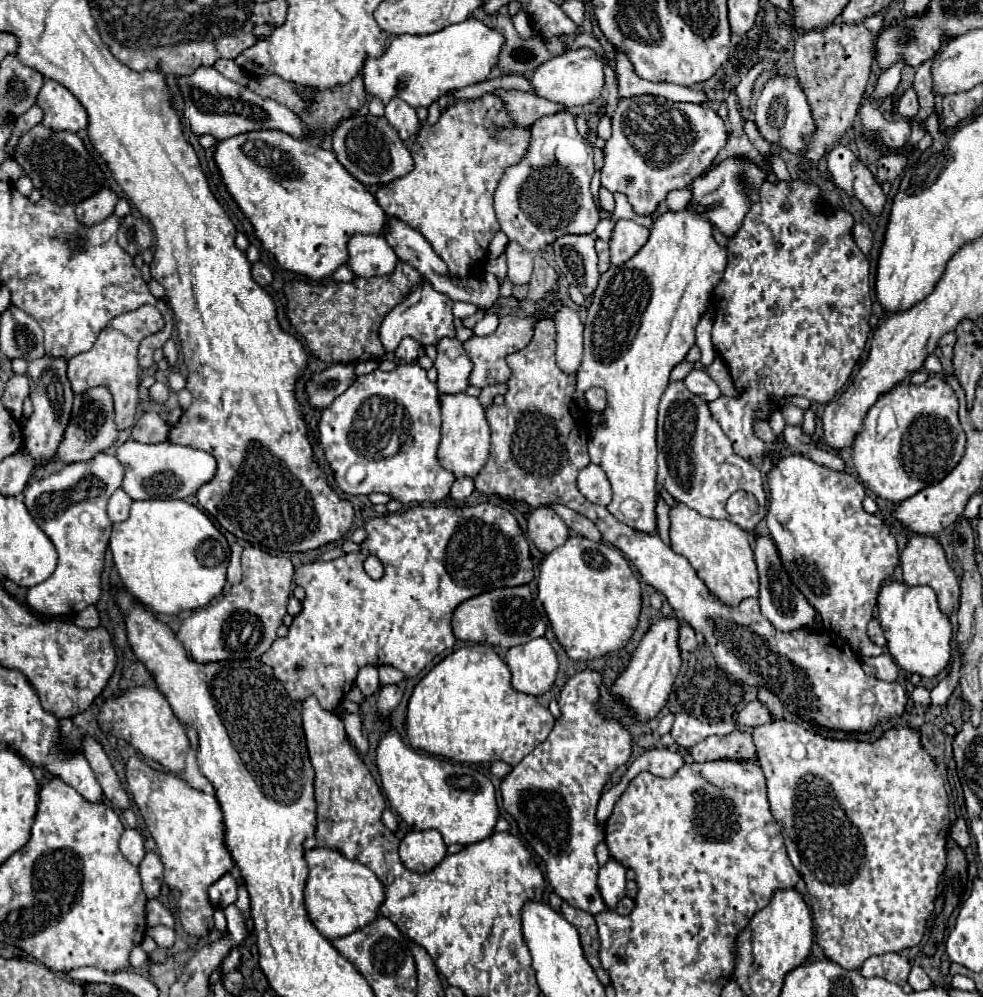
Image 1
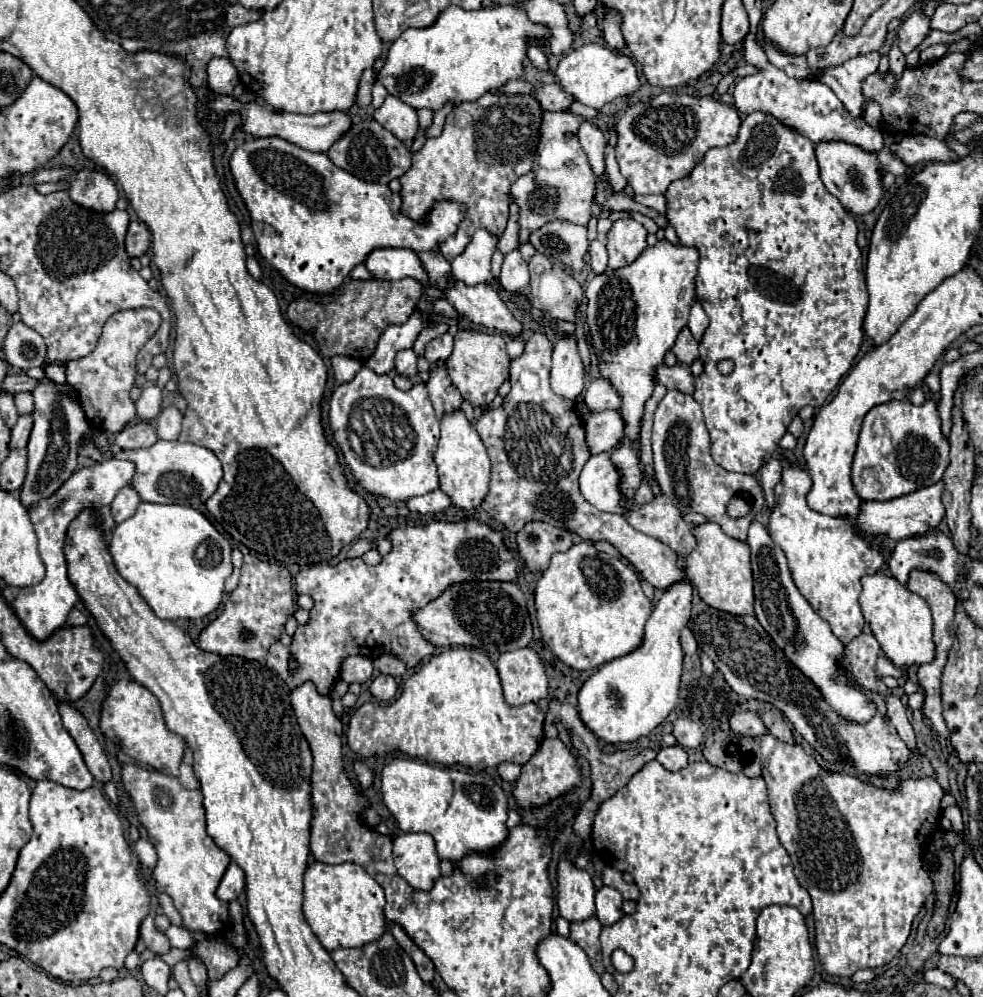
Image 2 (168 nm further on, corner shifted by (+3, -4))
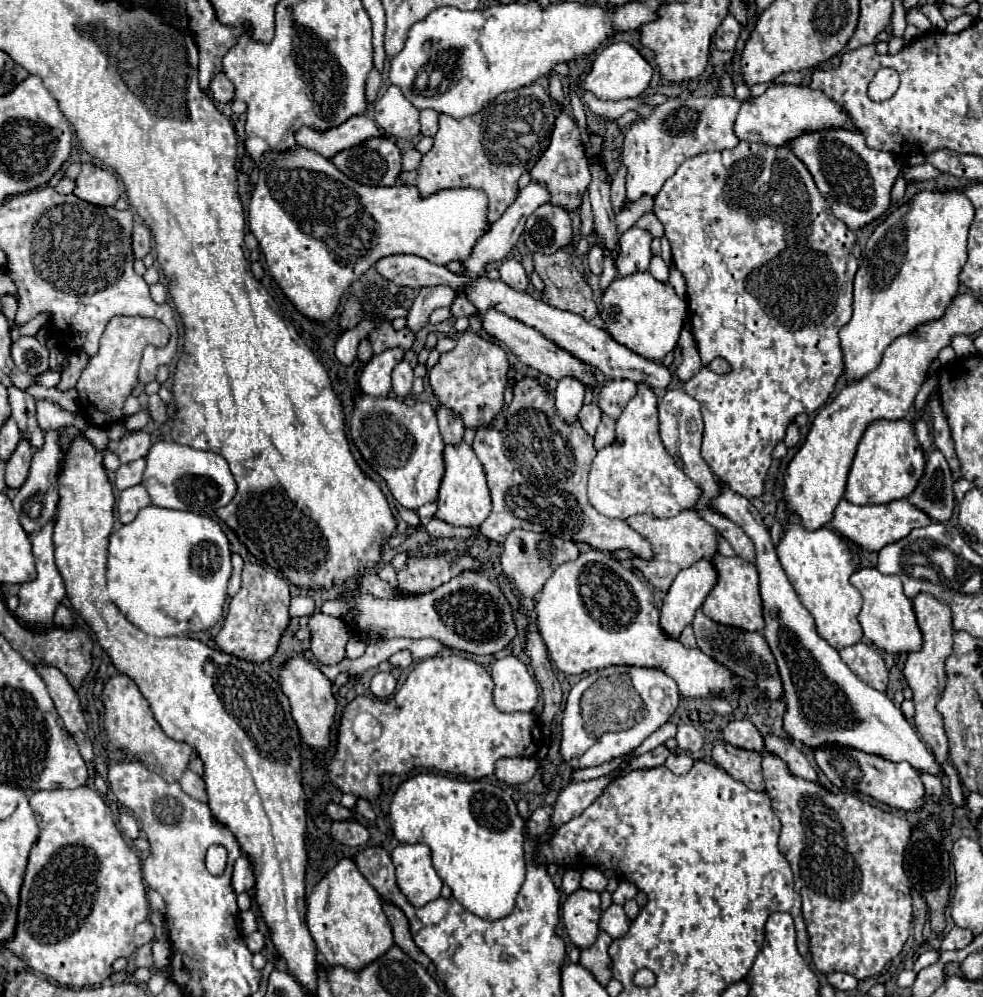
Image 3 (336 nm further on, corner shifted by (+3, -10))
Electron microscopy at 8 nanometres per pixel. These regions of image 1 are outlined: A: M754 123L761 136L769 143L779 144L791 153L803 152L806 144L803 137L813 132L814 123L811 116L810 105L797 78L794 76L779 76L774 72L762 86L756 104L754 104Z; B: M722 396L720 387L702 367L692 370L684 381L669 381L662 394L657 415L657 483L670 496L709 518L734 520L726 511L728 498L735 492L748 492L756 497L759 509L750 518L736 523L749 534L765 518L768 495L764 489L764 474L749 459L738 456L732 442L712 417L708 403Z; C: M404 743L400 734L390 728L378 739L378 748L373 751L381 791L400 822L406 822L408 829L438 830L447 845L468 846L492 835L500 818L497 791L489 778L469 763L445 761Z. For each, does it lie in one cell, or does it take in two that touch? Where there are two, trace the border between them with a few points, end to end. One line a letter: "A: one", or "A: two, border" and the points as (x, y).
A: one
B: two, border (683, 381), (691, 391), (709, 402)
C: one

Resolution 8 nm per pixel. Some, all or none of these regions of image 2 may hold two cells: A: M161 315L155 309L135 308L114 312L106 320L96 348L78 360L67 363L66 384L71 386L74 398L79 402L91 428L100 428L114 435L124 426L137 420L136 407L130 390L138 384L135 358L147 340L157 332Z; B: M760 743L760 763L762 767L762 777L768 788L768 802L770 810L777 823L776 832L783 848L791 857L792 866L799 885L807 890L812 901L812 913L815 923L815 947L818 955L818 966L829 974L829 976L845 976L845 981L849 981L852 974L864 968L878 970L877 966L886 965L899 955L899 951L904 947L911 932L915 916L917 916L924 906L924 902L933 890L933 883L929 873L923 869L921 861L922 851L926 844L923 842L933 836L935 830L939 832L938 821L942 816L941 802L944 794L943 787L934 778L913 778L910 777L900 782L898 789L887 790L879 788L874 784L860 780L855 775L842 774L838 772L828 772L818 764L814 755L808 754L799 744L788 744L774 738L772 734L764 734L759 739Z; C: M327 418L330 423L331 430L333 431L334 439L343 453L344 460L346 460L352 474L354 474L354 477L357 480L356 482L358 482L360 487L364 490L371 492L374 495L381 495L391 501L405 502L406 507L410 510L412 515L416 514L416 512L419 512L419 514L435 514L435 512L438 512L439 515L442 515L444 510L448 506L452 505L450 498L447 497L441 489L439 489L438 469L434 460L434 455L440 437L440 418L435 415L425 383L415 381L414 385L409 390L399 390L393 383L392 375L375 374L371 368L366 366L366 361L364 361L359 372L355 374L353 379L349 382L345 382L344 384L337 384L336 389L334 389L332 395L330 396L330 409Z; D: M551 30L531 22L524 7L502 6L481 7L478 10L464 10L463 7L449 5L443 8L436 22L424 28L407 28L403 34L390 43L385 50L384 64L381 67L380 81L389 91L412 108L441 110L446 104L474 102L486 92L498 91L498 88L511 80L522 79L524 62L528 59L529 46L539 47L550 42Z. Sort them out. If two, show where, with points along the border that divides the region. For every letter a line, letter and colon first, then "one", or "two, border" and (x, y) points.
A: one
B: one
C: two, border (438, 489), (410, 497), (405, 502)
D: one

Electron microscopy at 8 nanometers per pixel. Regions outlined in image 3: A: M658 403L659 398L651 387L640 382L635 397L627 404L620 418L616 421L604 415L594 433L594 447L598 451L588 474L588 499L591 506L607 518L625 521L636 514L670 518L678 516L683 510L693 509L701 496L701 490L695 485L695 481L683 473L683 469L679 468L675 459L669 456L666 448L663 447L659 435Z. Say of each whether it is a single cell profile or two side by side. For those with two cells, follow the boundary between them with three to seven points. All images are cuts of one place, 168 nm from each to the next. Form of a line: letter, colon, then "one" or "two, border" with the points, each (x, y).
A: two, border (616, 421), (614, 438), (598, 451)

